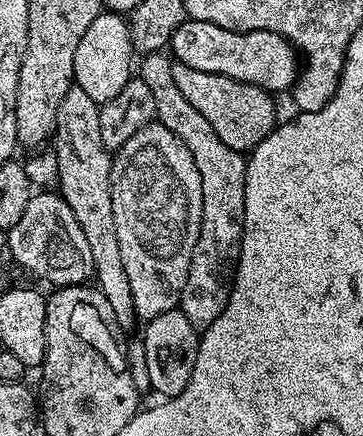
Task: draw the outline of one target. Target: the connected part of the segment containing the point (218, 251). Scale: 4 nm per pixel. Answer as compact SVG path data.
M164 53L146 54L140 59L139 77L147 88L151 88L151 96L155 100L156 121L173 132L191 152L195 160L195 168L199 168L199 180L203 184L203 220L199 228L199 240L195 240L195 252L191 252L191 268L187 272L187 284L183 284L179 309L191 320L198 332L209 327L221 315L227 300L233 291L233 277L237 274L237 261L241 255L241 237L245 223L245 163L246 155L240 150L227 148L223 140L215 133L215 128L207 124L207 120L179 92L173 75L173 62Z

